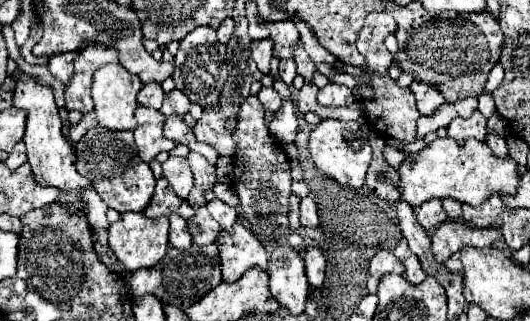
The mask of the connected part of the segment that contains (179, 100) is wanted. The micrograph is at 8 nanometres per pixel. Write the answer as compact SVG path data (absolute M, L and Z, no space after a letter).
M174 88L174 90L164 94L164 108L160 112L166 116L168 114L180 114L182 116L188 112L188 104L190 104L188 96L184 92L180 92L178 88Z

